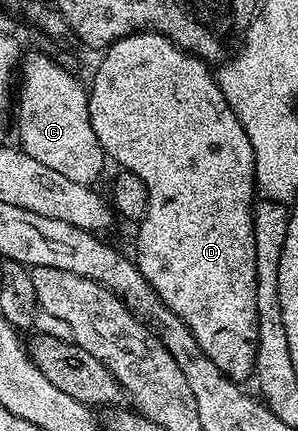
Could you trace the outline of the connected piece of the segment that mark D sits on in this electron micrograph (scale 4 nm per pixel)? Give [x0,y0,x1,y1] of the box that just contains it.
[87,32,258,380]

